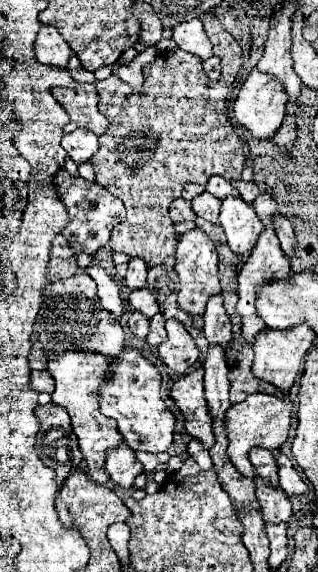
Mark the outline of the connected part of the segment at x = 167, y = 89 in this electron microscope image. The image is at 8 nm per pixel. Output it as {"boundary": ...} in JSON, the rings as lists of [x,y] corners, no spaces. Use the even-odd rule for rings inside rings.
{"boundary":[[[179,48],[161,54],[157,54],[153,64],[145,64],[145,84],[141,94],[133,94],[129,86],[115,74],[97,82],[99,110],[107,116],[109,130],[99,138],[99,152],[91,158],[95,180],[113,196],[121,198],[127,208],[125,222],[115,226],[111,232],[109,248],[113,252],[123,252],[129,258],[141,258],[149,268],[161,264],[175,266],[177,232],[173,228],[173,220],[169,218],[169,208],[173,200],[181,198],[183,186],[189,182],[207,184],[211,176],[221,176],[227,182],[241,178],[243,168],[247,166],[244,145],[249,150],[241,133],[236,132],[240,125],[233,124],[233,100],[237,98],[235,82],[243,64],[239,64],[239,60],[231,60],[231,64],[223,62],[221,78],[209,80],[203,72],[203,66],[191,60],[193,54]],[[161,54],[169,56],[169,64],[161,64]]]}

